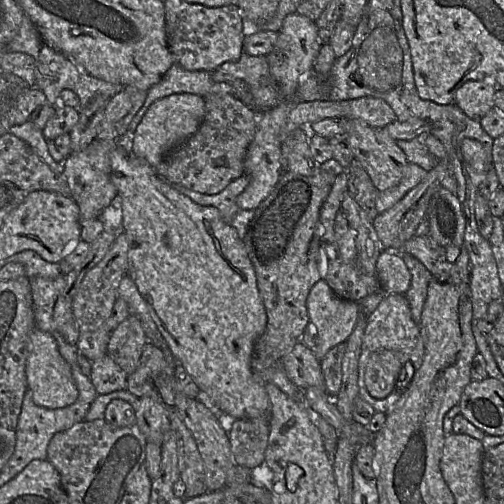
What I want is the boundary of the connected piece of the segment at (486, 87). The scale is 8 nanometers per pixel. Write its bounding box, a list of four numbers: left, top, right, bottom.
[454,77,499,120]

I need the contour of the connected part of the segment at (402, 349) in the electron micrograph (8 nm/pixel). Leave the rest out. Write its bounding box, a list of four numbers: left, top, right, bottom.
[358,294,425,414]

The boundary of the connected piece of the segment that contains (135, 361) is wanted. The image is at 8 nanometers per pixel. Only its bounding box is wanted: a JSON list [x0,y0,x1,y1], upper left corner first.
[107,314,147,375]

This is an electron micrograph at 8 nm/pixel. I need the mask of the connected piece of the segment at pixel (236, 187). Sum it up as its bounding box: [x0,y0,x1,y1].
[171,174,249,224]

